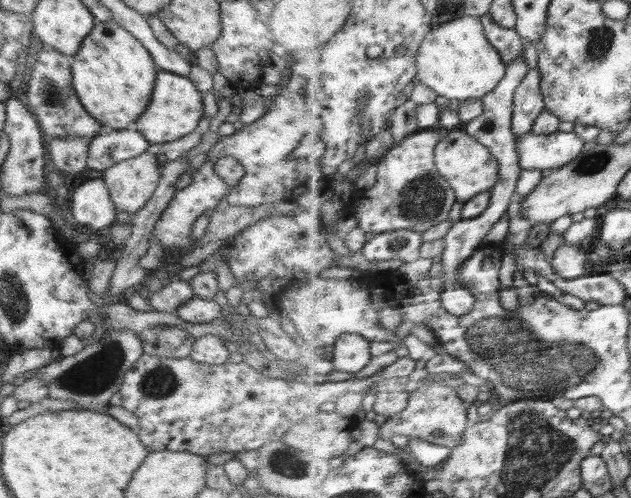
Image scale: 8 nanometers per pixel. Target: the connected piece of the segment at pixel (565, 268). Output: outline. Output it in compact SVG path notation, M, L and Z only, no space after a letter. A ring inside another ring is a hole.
M565 244L560 247L550 266L566 279L580 278L585 276L588 270L586 264L588 264L590 250L581 245Z

